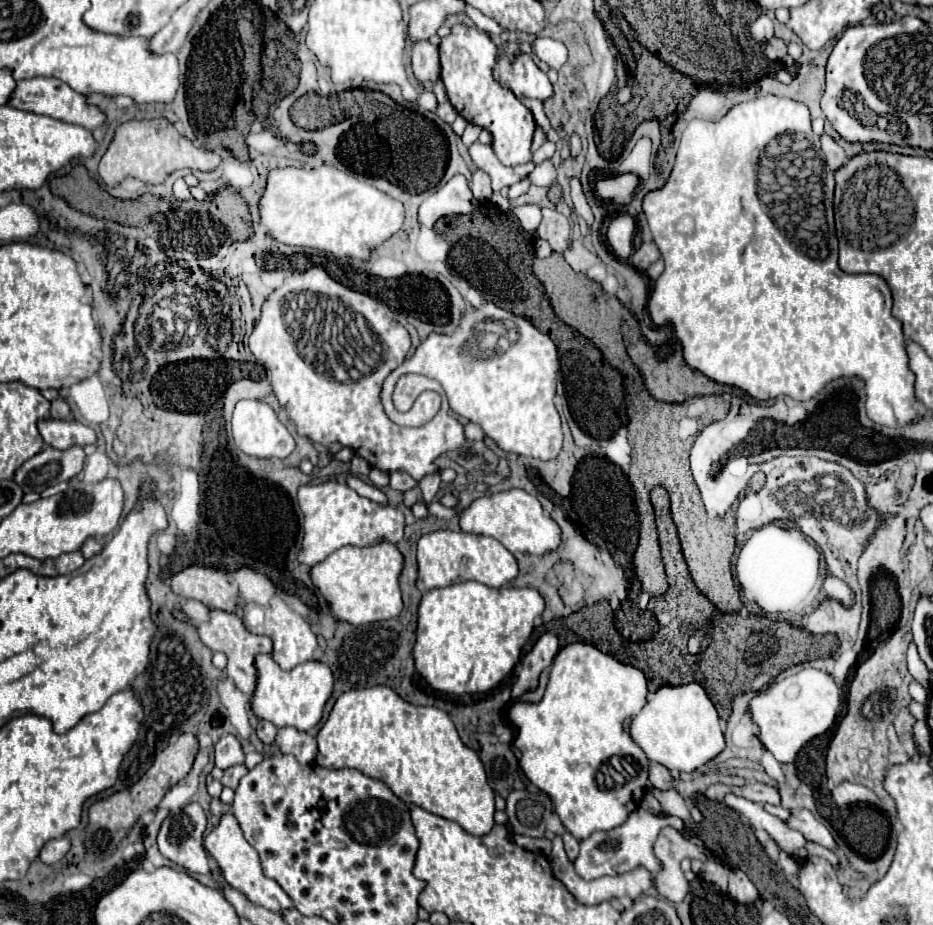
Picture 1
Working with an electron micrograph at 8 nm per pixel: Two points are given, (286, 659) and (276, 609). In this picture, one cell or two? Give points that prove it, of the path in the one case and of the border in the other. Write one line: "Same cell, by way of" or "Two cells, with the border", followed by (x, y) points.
Same cell, by way of (287, 660), (292, 651)

